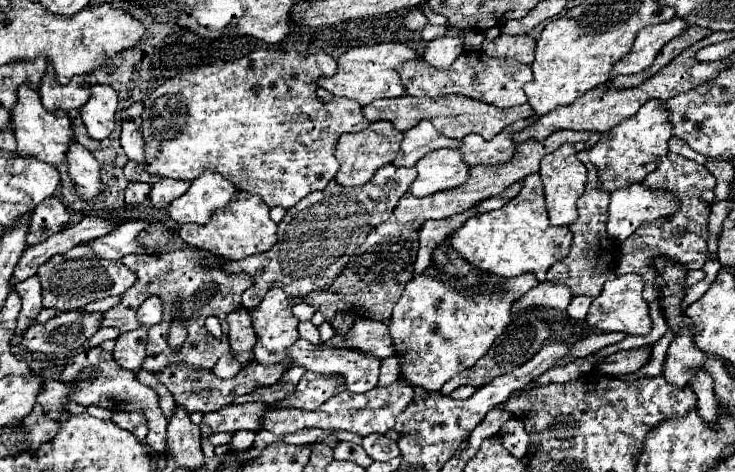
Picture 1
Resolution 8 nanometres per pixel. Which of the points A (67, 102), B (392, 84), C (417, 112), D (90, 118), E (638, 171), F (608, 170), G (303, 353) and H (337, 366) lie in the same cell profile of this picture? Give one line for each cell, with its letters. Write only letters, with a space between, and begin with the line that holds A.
A
B
C
D
E F
G H

